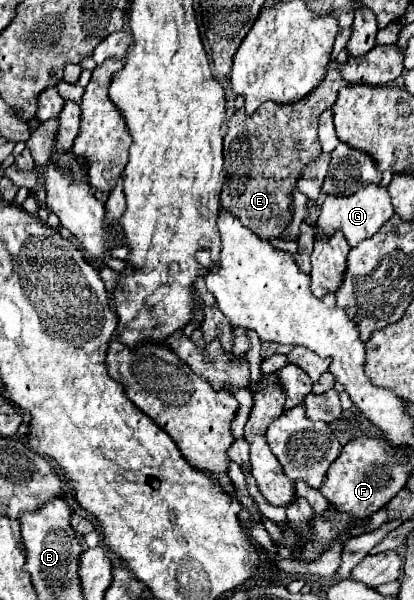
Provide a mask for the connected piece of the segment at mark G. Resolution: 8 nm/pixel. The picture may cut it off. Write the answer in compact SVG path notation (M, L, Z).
M368 184L368 188L360 188L360 192L346 196L346 198L336 198L336 196L326 196L320 216L318 216L318 234L322 236L332 236L334 232L342 232L348 240L348 244L354 248L358 242L374 236L384 222L394 214L390 198L388 198L388 190L376 184Z

